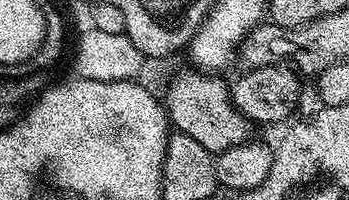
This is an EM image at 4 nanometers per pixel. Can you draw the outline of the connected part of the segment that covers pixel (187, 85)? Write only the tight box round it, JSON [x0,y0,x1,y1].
[164,68,252,156]

